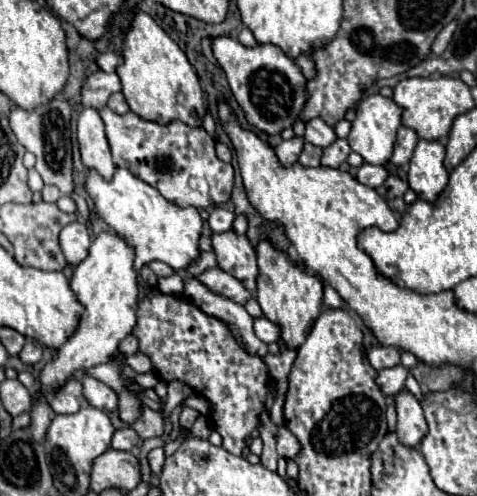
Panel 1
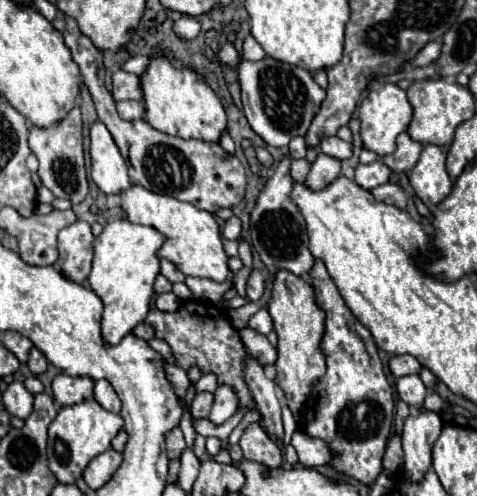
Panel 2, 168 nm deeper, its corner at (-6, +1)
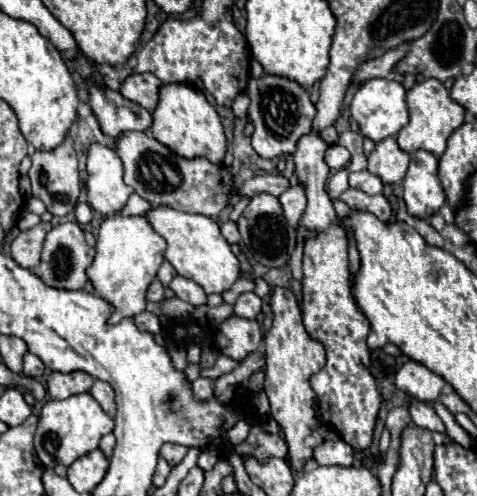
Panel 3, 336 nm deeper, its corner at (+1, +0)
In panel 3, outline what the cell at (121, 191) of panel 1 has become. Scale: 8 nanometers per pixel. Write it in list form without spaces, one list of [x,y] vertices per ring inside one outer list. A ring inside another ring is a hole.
[[[156,207],[156,209],[150,209],[148,221],[154,227],[154,231],[166,239],[168,249],[164,257],[172,263],[176,273],[196,281],[206,291],[206,295],[210,293],[222,295],[234,285],[236,279],[240,279],[240,261],[232,253],[230,243],[222,237],[220,227],[214,219],[206,215],[176,211],[170,207]]]

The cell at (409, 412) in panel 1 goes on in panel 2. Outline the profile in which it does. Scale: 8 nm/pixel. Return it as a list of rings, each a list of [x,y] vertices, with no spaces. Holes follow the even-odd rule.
[[[431,410],[407,416],[403,426],[403,452],[405,472],[411,476],[411,480],[421,480],[431,468],[431,448],[441,434],[441,426],[441,416]]]

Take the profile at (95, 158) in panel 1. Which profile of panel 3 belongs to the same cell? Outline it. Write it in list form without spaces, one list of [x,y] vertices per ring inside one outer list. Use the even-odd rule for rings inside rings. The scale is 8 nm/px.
[[[94,143],[88,151],[88,181],[86,181],[88,203],[94,211],[102,215],[112,215],[124,207],[134,189],[124,183],[122,175],[124,167],[120,157],[112,149]]]

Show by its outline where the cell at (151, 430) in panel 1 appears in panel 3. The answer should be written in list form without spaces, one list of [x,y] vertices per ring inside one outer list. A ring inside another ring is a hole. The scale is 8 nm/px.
[[[166,443],[166,445],[162,445],[162,449],[160,449],[160,455],[174,467],[174,465],[178,465],[182,459],[184,459],[184,455],[188,453],[188,449],[184,447],[184,445],[172,445],[172,443]]]

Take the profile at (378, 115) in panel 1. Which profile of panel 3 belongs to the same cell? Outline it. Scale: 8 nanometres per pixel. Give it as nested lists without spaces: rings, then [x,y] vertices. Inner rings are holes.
[[[368,79],[360,89],[356,91],[352,103],[350,103],[350,113],[360,125],[360,133],[364,137],[370,137],[374,143],[396,135],[406,123],[408,123],[408,105],[406,105],[406,89],[394,81],[394,79]]]

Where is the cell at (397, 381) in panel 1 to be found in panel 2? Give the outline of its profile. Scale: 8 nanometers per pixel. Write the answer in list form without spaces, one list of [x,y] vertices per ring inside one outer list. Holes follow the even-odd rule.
[[[407,374],[407,376],[399,378],[397,384],[395,384],[395,388],[397,388],[399,398],[401,398],[405,404],[415,406],[415,408],[421,408],[423,398],[425,398],[425,394],[427,394],[427,388],[425,388],[425,384],[421,382],[421,378],[419,378],[417,374]]]

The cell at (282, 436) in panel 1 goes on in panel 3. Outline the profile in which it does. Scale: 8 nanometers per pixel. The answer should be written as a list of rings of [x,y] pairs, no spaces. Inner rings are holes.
[[[342,439],[324,441],[320,447],[314,449],[314,459],[318,461],[318,465],[342,465],[342,467],[352,467],[358,461],[352,447]]]

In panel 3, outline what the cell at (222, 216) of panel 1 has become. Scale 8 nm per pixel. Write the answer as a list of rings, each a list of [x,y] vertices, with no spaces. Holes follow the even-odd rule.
[[[234,221],[224,223],[220,229],[222,229],[222,235],[228,243],[240,243],[240,233],[238,233],[238,227],[236,227]]]

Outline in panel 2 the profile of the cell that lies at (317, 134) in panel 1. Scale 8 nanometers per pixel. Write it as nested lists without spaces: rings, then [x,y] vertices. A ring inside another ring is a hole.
[[[331,136],[331,138],[323,138],[323,142],[319,144],[321,152],[333,156],[333,158],[339,158],[339,160],[345,160],[351,156],[351,146],[347,142],[343,142],[341,138],[337,136]]]

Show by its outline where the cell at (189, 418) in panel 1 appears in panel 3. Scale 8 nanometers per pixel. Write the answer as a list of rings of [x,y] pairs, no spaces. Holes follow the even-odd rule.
[[[198,377],[198,379],[192,383],[192,389],[194,389],[194,395],[204,401],[204,399],[208,399],[208,397],[214,393],[214,379]]]

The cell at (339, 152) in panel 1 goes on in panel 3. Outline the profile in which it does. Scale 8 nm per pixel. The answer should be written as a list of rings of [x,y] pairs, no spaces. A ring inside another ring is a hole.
[[[296,185],[288,191],[284,191],[284,195],[280,195],[278,199],[280,199],[280,205],[282,205],[284,217],[288,219],[288,225],[296,229],[304,209],[306,209],[306,191],[304,191],[304,187]]]

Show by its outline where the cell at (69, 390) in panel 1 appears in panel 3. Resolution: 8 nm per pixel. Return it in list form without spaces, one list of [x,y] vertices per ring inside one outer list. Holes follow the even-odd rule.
[[[84,371],[52,373],[48,377],[48,393],[52,399],[68,399],[78,393],[86,393],[94,383],[94,377]]]

